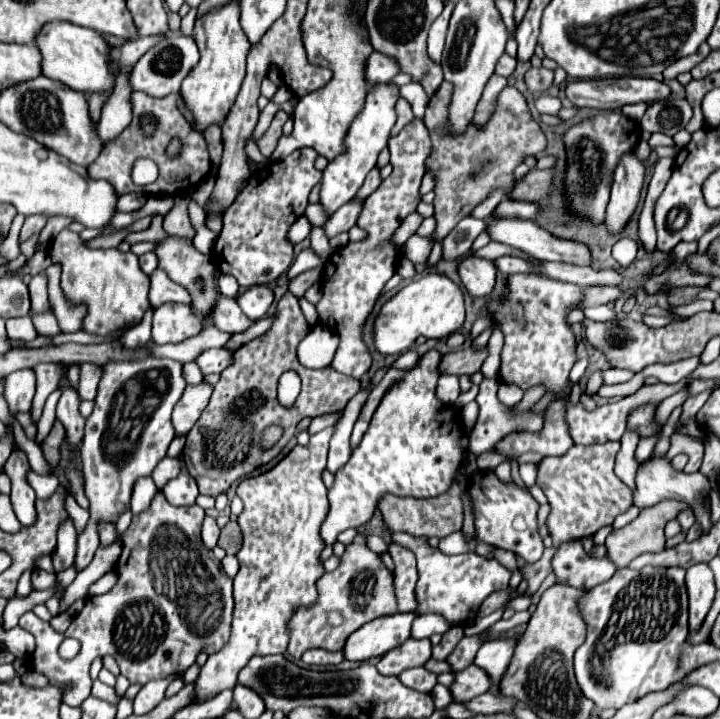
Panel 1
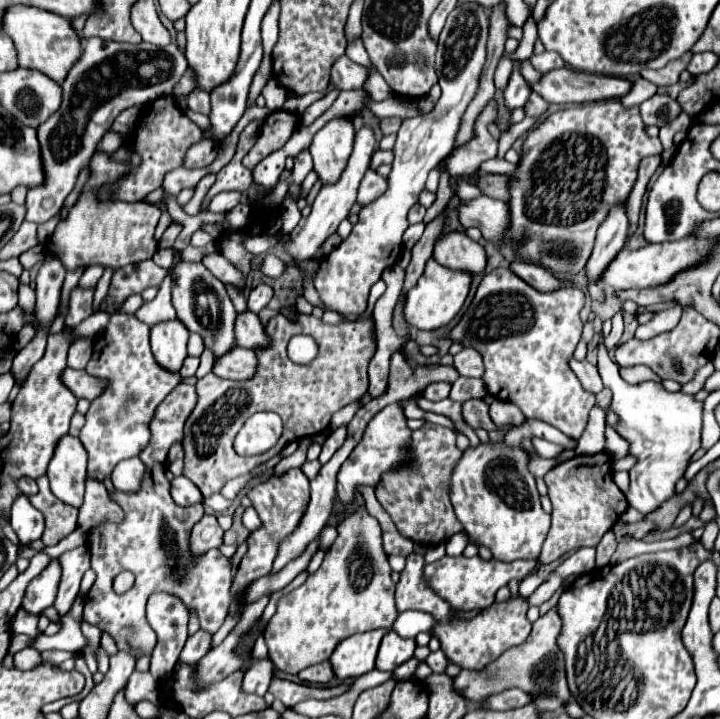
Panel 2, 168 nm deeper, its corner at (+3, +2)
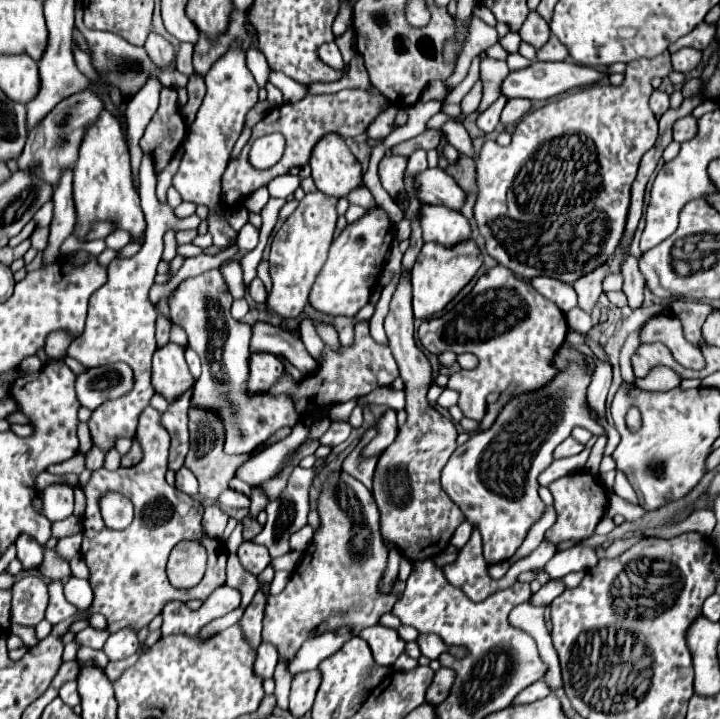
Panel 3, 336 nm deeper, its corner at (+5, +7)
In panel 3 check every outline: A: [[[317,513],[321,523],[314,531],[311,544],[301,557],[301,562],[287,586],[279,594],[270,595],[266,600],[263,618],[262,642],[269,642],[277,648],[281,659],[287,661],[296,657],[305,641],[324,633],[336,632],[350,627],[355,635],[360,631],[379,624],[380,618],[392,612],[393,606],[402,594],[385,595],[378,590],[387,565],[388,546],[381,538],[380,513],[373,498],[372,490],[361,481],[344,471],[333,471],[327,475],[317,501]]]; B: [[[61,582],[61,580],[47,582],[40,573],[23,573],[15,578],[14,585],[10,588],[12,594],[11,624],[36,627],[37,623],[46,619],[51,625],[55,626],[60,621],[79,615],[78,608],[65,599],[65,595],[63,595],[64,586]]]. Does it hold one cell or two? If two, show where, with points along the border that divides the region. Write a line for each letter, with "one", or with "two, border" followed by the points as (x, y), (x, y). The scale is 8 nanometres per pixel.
A: one
B: two, border (48, 582), (48, 601), (44, 611), (44, 618)

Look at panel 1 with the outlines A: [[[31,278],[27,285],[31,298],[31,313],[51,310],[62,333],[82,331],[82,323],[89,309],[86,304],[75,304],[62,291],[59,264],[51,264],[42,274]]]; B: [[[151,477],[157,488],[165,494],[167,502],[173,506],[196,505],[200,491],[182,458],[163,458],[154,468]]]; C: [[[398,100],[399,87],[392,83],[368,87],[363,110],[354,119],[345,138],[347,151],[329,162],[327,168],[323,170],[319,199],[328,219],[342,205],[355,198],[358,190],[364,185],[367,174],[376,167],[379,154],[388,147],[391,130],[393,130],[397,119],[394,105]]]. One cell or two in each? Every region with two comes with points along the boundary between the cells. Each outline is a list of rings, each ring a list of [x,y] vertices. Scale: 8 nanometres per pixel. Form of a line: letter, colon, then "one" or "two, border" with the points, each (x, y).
A: two, border (43, 272), (47, 291), (51, 309)
B: two, border (181, 460), (177, 474), (164, 487), (159, 489)
C: one

